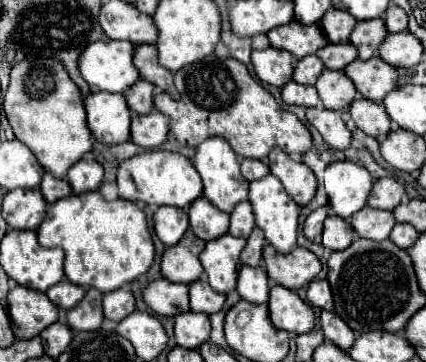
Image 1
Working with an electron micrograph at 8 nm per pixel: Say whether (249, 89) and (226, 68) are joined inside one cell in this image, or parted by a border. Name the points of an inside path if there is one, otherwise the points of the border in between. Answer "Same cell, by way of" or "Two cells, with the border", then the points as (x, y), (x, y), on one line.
Same cell, by way of (237, 76)

